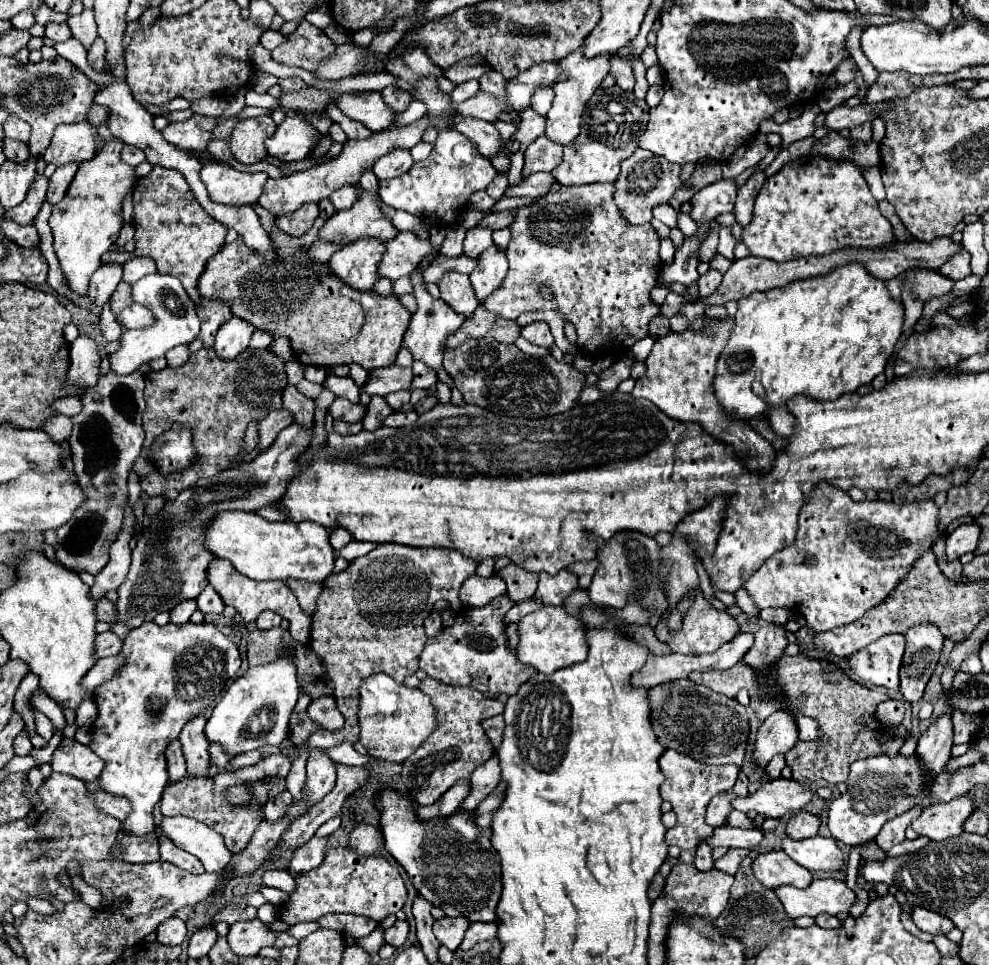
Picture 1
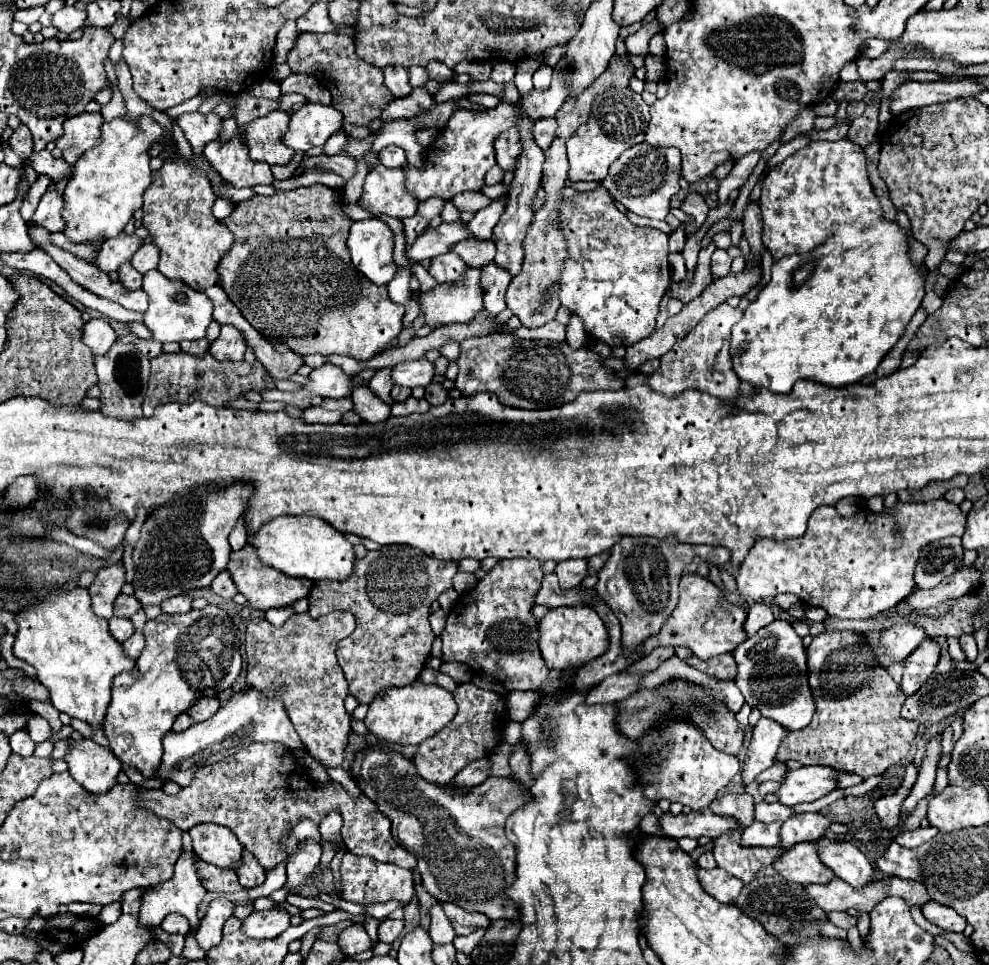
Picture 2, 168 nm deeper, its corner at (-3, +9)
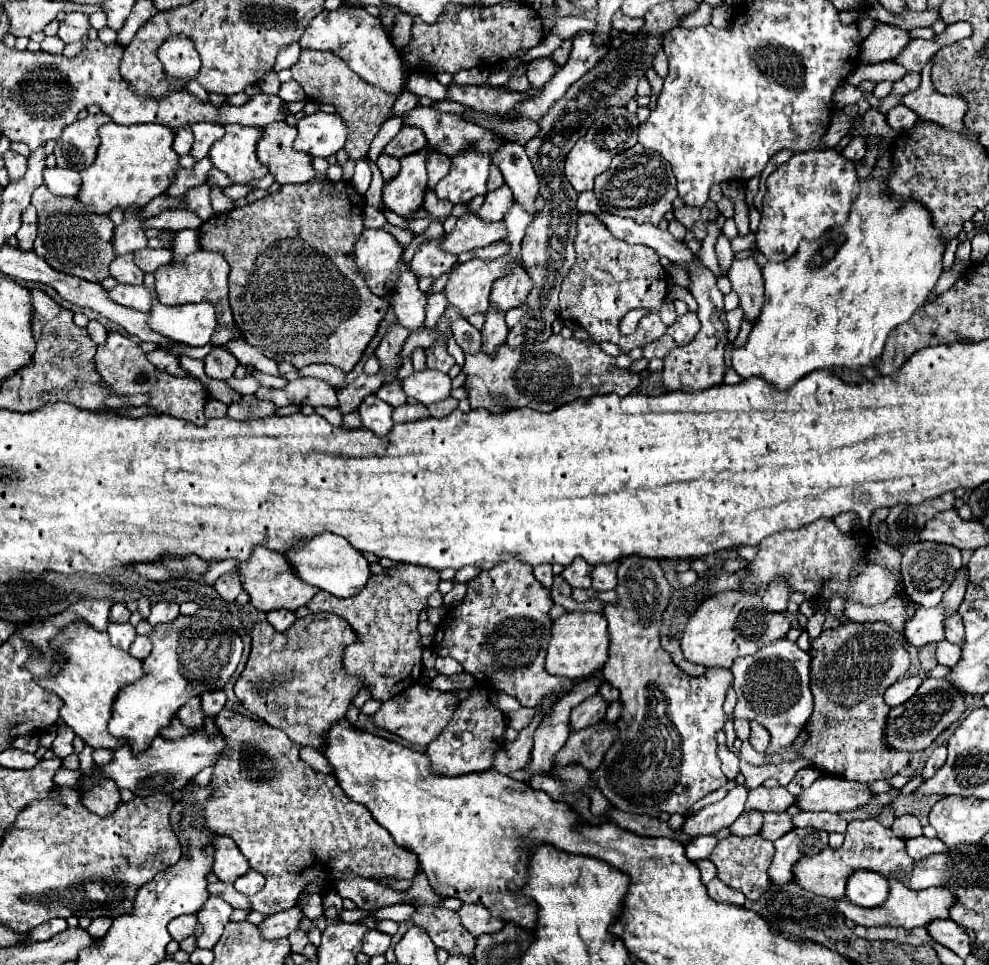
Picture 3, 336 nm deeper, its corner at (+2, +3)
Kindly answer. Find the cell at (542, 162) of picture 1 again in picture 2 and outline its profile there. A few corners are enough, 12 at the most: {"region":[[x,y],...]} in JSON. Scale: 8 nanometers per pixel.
{"region":[[554,118],[536,120],[534,140],[546,152],[556,138]]}

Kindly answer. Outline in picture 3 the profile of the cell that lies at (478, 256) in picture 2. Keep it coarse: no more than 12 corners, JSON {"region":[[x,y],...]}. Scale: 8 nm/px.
{"region":[[505,240],[473,250],[475,258],[495,260],[507,254]]}

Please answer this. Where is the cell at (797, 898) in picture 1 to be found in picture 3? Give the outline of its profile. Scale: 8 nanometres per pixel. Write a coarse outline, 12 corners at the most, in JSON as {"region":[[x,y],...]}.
{"region":[[893,878],[889,900],[867,910],[837,900],[859,926],[927,926],[947,920],[949,888],[913,890]]}

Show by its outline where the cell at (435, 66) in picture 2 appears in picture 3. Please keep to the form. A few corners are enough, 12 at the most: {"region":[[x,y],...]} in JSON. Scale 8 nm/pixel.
{"region":[[449,86],[449,100],[471,110],[511,112],[523,92],[483,86]]}

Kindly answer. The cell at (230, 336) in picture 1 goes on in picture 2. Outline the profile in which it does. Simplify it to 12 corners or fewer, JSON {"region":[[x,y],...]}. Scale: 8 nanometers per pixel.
{"region":[[228,324],[210,344],[216,360],[244,360],[244,334]]}

